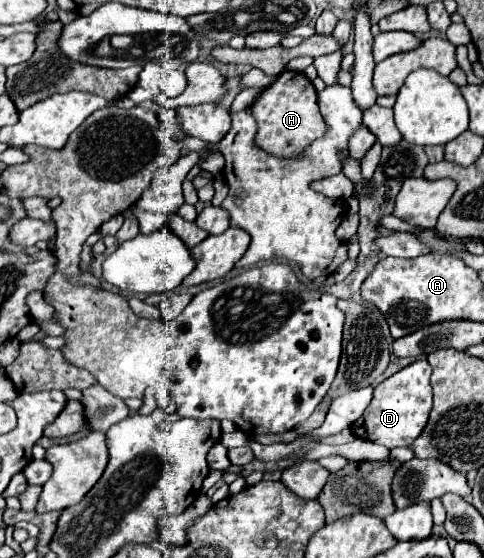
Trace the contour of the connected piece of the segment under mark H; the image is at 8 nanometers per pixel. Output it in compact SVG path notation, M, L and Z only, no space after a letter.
M284 71L280 73L272 85L268 85L258 99L252 103L252 115L258 123L256 143L268 155L276 155L280 159L296 159L304 153L308 145L316 139L322 139L328 133L328 125L318 111L316 89L312 81L304 73Z

